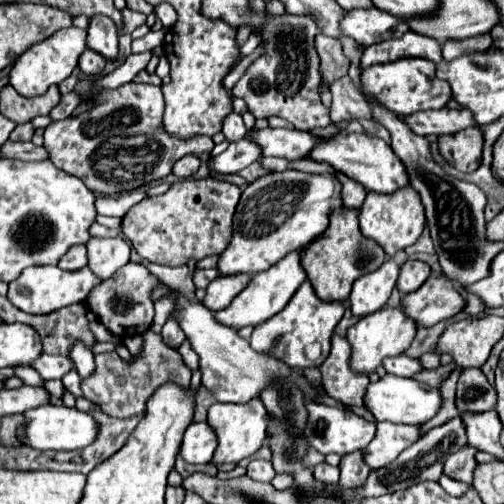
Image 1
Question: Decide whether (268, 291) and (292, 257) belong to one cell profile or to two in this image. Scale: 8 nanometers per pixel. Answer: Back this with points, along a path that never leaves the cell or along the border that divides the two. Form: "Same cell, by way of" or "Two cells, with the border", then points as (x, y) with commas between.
Same cell, by way of (270, 287)

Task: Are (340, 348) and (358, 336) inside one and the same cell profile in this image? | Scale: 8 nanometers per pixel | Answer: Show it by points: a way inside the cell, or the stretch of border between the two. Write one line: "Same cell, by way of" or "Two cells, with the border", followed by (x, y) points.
Two cells, with the border (346, 337), (352, 348), (350, 359), (352, 371), (368, 375)

